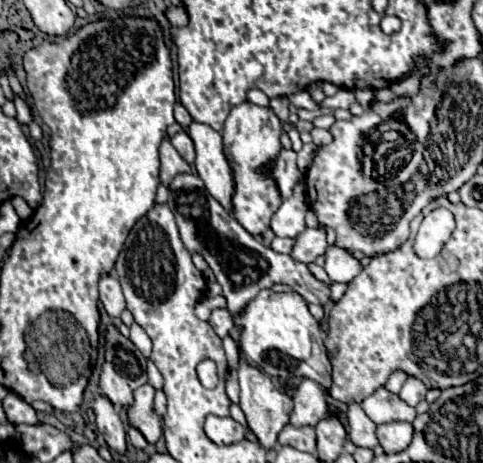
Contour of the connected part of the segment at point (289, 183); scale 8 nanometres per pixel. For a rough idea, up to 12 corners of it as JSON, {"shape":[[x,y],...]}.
{"shape":[[282,150],[272,168],[282,198],[288,198],[302,174],[296,152]]}

